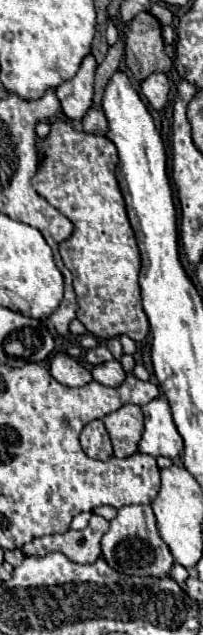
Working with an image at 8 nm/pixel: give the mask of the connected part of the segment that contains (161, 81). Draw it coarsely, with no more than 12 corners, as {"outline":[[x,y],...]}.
{"outline":[[164,73],[142,81],[142,93],[154,109],[168,101],[170,83]]}

